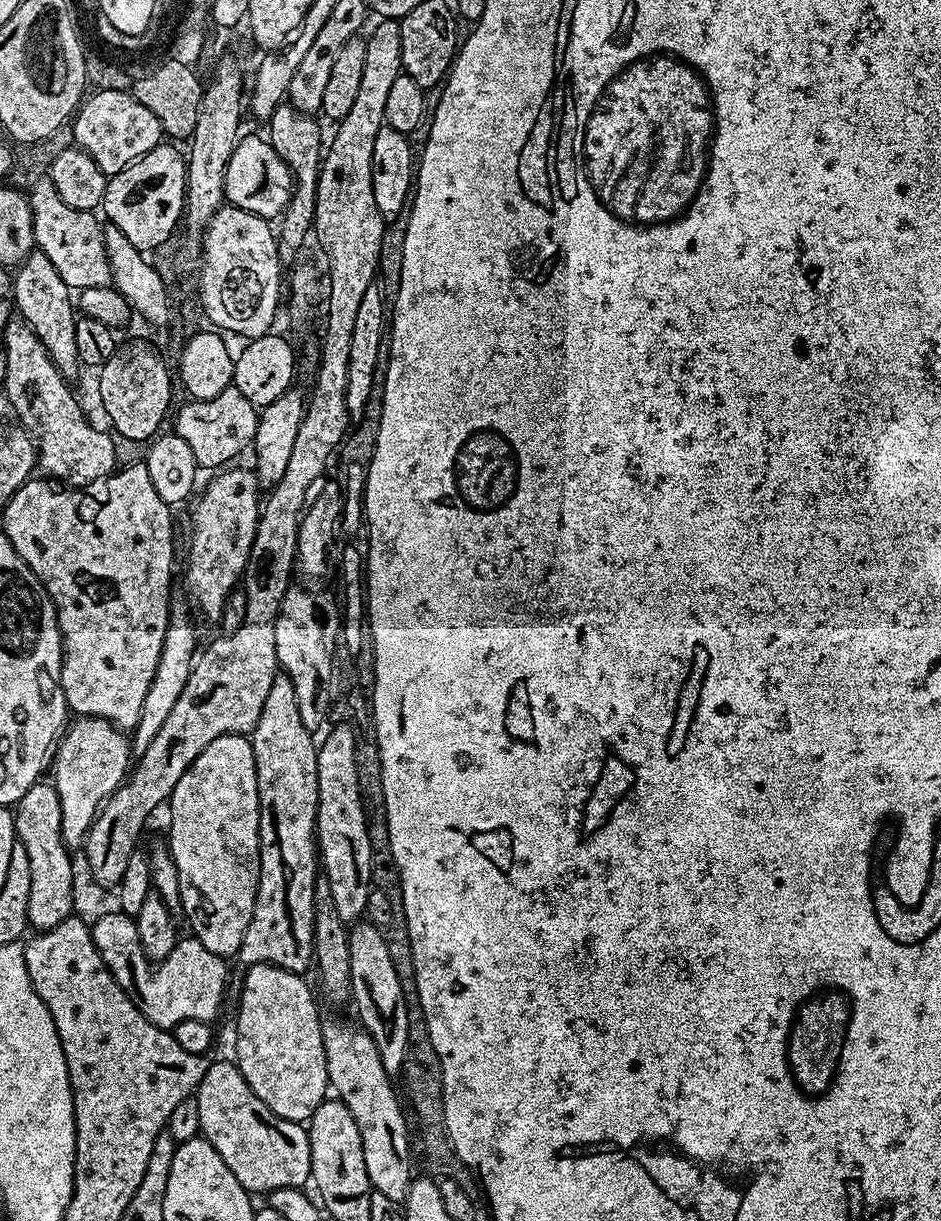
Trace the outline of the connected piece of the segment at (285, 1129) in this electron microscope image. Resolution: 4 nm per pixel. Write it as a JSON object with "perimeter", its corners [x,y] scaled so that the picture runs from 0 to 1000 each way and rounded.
{"perimeter":[[[245,867],[234,868],[231,871],[230,869],[222,871],[219,880],[213,889],[208,890],[206,897],[210,903],[213,930],[220,933],[223,938],[232,942],[232,945],[236,947],[245,961],[253,965],[253,968],[264,977],[284,978],[295,973],[322,974],[323,969],[327,970],[330,967],[330,942],[327,924],[322,920],[305,917],[291,912],[291,909],[287,909],[287,906],[283,906],[283,903],[278,903],[278,899],[274,899],[274,896],[270,896],[270,893],[266,893],[261,883]]]}

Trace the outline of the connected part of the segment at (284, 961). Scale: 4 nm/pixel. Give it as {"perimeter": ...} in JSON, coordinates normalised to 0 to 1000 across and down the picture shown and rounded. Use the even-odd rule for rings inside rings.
{"perimeter":[[[295,552],[291,555],[291,562],[287,562],[287,565],[283,568],[283,576],[278,577],[278,585],[274,585],[274,595],[270,595],[270,598],[266,600],[268,607],[268,613],[270,614],[270,627],[272,628],[272,636],[274,637],[274,654],[276,654],[276,722],[274,722],[274,732],[270,739],[270,749],[266,752],[266,758],[261,758],[261,768],[257,771],[253,781],[253,786],[259,789],[259,791],[269,790],[290,790],[300,794],[308,794],[320,798],[326,797],[326,793],[330,794],[334,790],[334,781],[332,779],[332,769],[334,768],[334,722],[338,717],[338,692],[336,690],[336,664],[338,663],[338,624],[336,623],[337,607],[332,607],[333,600],[325,595],[325,591],[321,591],[321,584],[317,581],[317,571],[312,569],[312,559],[308,559],[308,555],[301,552]]]}

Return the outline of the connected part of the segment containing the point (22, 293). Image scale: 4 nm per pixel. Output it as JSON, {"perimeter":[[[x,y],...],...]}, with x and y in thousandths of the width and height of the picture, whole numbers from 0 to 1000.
{"perimeter":[[[35,205],[16,220],[17,230],[13,233],[13,242],[15,252],[19,255],[20,261],[26,262],[40,274],[49,290],[57,296],[62,306],[73,313],[81,313],[87,304],[87,299],[83,293],[83,283],[79,283],[79,267],[83,261],[79,255],[79,242],[66,231],[62,221],[57,221],[57,215],[49,211],[41,205]]]}

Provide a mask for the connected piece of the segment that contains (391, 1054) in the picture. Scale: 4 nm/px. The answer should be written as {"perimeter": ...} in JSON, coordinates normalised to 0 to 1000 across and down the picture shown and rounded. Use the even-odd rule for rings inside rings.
{"perimeter":[[[379,755],[373,758],[372,801],[374,802],[373,821],[378,822],[383,831],[382,838],[391,849],[402,857],[402,867],[414,880],[424,880],[431,867],[434,853],[434,835],[427,808],[423,798],[419,798],[419,788],[414,788],[414,778],[409,764],[394,755]]]}

